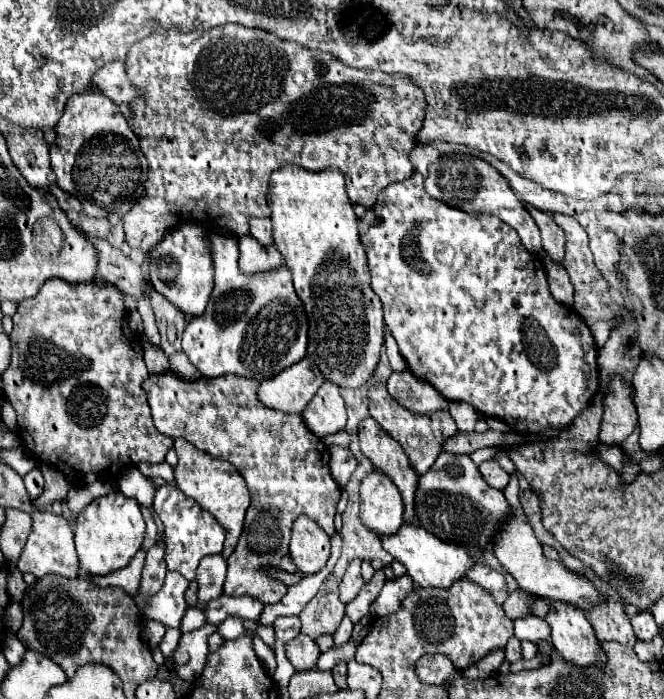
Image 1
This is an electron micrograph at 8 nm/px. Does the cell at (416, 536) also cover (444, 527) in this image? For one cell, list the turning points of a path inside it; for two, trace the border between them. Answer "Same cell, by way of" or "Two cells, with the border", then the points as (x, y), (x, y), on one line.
Two cells, with the border (419, 526), (432, 532), (432, 535), (435, 535), (438, 539), (444, 540), (446, 543), (465, 547), (472, 553)

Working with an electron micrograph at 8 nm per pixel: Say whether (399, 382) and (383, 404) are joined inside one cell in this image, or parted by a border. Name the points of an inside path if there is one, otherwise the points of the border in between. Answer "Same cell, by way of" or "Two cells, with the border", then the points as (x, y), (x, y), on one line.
Two cells, with the border (385, 383), (392, 399), (395, 399), (402, 407), (405, 407), (405, 410), (411, 411), (413, 414), (433, 415), (448, 412)

